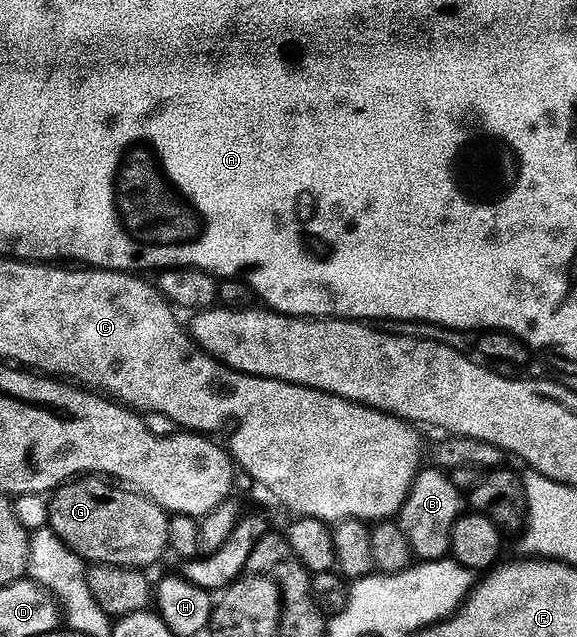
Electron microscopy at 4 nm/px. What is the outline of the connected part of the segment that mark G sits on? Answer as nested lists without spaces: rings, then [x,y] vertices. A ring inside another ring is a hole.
[[[76,477],[66,483],[59,484],[54,491],[49,495],[49,526],[55,531],[57,537],[64,542],[69,549],[76,552],[84,561],[90,561],[91,563],[112,563],[118,567],[138,567],[140,569],[148,569],[159,558],[162,557],[163,551],[168,550],[167,545],[167,520],[169,518],[168,512],[164,511],[162,507],[159,507],[156,503],[148,497],[148,495],[141,495],[134,489],[128,489],[123,485],[116,485],[114,482],[108,481],[103,477]]]

